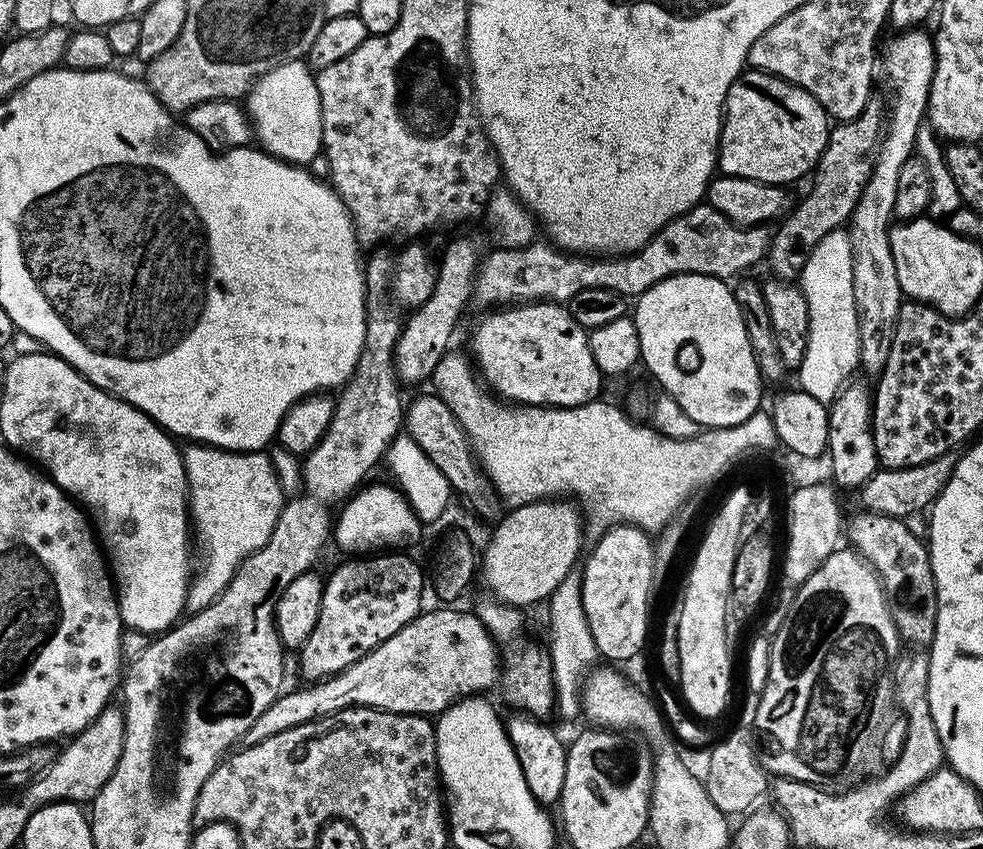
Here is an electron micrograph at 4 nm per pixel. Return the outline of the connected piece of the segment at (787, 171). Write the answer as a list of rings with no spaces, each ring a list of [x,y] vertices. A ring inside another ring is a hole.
[[[745,70],[730,86],[728,95],[724,99],[724,124],[720,128],[722,148],[726,156],[728,152],[728,165],[725,168],[723,165],[723,175],[788,186],[791,185],[791,180],[800,180],[807,172],[809,175],[820,163],[820,157],[828,149],[830,117],[806,90],[802,90],[797,84],[771,76],[769,72]]]

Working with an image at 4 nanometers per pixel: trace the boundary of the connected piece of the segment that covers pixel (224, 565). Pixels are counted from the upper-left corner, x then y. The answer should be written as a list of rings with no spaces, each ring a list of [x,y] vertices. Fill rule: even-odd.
[[[190,444],[182,455],[190,495],[190,518],[206,558],[189,581],[185,607],[193,613],[212,604],[232,580],[241,561],[268,544],[285,506],[286,494],[279,474],[263,451],[230,452]]]

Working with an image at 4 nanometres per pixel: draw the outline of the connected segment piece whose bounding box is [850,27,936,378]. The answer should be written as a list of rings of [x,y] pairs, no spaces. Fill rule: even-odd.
[[[919,27],[910,28],[907,30],[900,30],[895,33],[896,37],[888,44],[888,49],[883,49],[882,52],[882,68],[884,64],[884,72],[888,75],[888,80],[892,83],[892,88],[896,91],[893,104],[890,104],[890,111],[886,116],[886,135],[883,142],[880,144],[880,153],[878,154],[878,162],[874,166],[874,174],[870,178],[870,182],[866,182],[866,190],[862,194],[862,198],[858,202],[858,206],[852,211],[852,218],[850,221],[850,235],[852,237],[852,269],[854,270],[854,302],[856,303],[856,313],[858,314],[858,342],[860,343],[860,368],[863,371],[868,371],[872,378],[879,378],[886,366],[886,360],[890,358],[890,346],[894,346],[894,330],[898,326],[898,314],[900,307],[906,303],[906,297],[902,286],[898,286],[898,270],[894,266],[894,254],[890,246],[890,236],[894,227],[894,213],[896,210],[896,199],[898,198],[898,180],[899,175],[902,174],[902,168],[906,166],[908,160],[913,159],[916,152],[916,139],[918,138],[918,130],[925,123],[926,113],[928,110],[928,91],[932,85],[932,79],[936,73],[936,45],[933,37],[928,36]]]

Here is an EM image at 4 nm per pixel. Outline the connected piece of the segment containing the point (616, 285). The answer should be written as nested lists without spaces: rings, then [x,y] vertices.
[[[701,202],[689,212],[684,212],[670,221],[654,239],[646,242],[638,251],[627,254],[577,254],[552,242],[533,242],[521,248],[496,246],[489,256],[487,253],[481,259],[474,281],[474,300],[475,303],[477,300],[484,310],[492,310],[497,306],[515,306],[529,302],[567,302],[581,290],[591,289],[612,290],[625,298],[638,298],[646,294],[650,286],[658,286],[658,282],[682,274],[702,274],[728,282],[747,273],[744,272],[747,268],[754,267],[759,260],[761,263],[767,257],[772,235],[773,233],[764,226],[736,224],[706,202]]]

